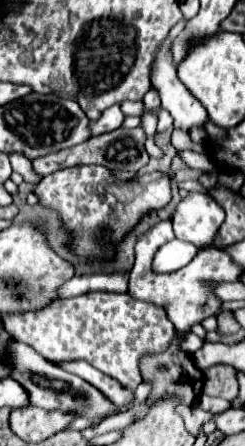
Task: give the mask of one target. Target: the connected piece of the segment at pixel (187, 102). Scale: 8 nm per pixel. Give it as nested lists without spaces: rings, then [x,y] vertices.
[[[181,19],[169,32],[165,46],[161,46],[161,50],[157,52],[151,72],[151,86],[159,90],[161,106],[173,116],[173,126],[189,132],[191,128],[205,128],[209,114],[205,106],[187,92],[185,84],[177,78],[177,70],[171,64],[169,44],[183,31],[185,25],[186,20]]]

